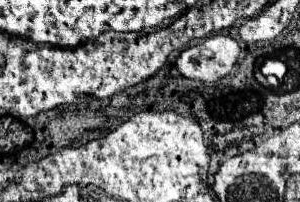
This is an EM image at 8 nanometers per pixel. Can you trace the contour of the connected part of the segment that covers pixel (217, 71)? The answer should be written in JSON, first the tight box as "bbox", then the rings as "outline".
{"bbox":[177,35,241,83],"outline":[[[213,35],[203,43],[187,47],[177,57],[177,69],[187,79],[213,83],[231,73],[239,59],[241,47],[229,35]]]}

